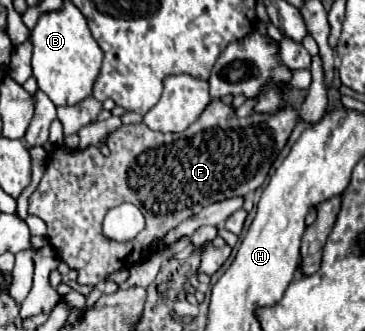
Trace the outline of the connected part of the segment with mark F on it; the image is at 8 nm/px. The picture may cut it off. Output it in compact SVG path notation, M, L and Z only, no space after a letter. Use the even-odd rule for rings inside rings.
M211 100L205 112L197 118L197 122L185 132L163 134L163 132L149 130L145 124L133 124L133 126L123 124L107 138L107 146L111 150L107 158L95 146L89 146L85 150L75 150L75 152L67 148L53 150L37 190L29 198L29 214L39 216L47 224L49 242L59 252L61 260L65 260L69 268L79 270L77 282L97 286L109 274L123 268L131 268L133 264L141 262L139 260L141 256L153 252L155 246L163 240L163 236L171 228L179 226L185 218L191 218L191 214L197 214L205 206L221 202L225 198L245 196L249 192L255 192L265 182L269 168L273 166L283 146L287 144L289 134L297 122L299 122L299 112L293 106L283 106L273 114L255 112L247 118L239 118L235 114L235 108L231 108L229 104L221 100ZM123 202L137 204L147 218L147 226L133 240L135 244L131 252L129 252L129 242L117 244L103 238L101 234L101 224L107 210Z

